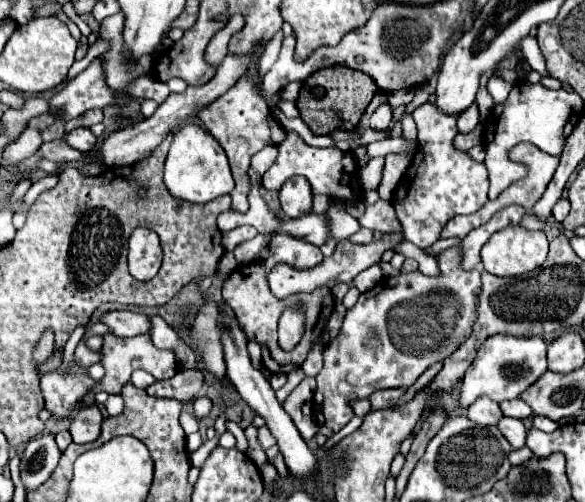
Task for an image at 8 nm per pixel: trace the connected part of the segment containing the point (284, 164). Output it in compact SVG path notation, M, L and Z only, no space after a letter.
M287 132L287 138L279 144L279 156L263 176L263 186L267 190L279 190L285 180L291 176L305 176L313 188L313 192L327 194L333 200L351 202L359 198L361 186L359 186L359 170L355 168L355 158L351 152L341 152L337 148L313 148L303 142L303 138L297 132Z

